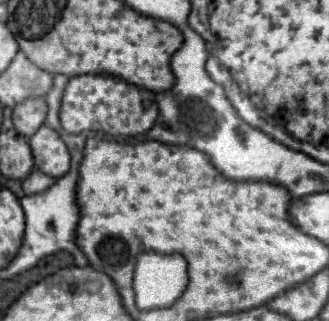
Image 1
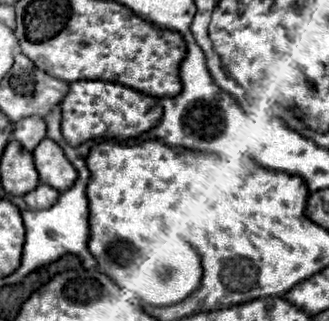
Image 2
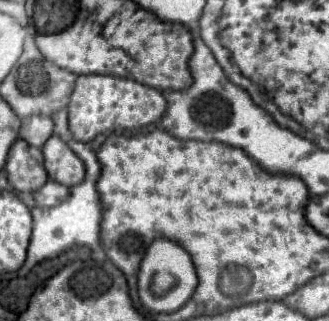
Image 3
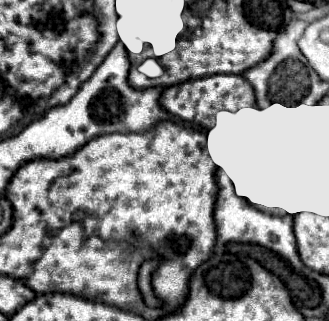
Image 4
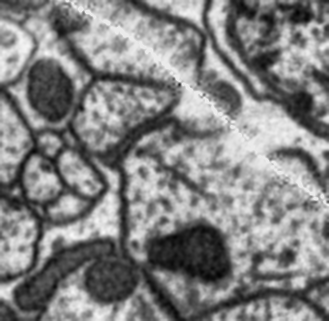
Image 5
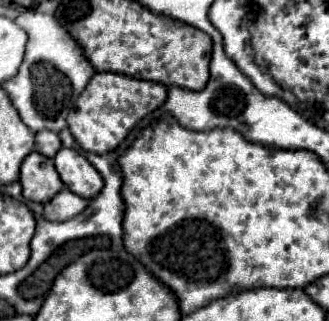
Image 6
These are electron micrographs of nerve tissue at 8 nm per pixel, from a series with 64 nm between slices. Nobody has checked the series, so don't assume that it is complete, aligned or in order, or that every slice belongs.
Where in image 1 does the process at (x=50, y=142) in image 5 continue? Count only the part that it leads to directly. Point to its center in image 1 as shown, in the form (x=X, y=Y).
(x=28, y=117)

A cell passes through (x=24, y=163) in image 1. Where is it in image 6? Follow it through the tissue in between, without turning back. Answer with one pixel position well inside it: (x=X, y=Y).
(x=38, y=175)

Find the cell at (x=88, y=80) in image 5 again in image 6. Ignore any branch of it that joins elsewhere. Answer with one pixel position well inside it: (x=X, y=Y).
(x=54, y=71)

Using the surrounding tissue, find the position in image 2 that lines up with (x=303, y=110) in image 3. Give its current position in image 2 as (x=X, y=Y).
(x=307, y=103)

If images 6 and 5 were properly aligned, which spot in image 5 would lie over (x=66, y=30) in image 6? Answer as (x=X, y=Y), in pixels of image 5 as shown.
(x=72, y=33)

